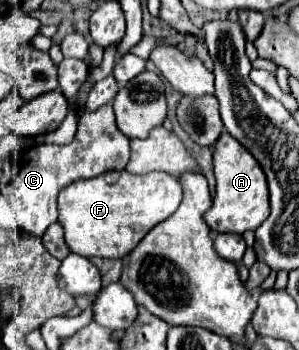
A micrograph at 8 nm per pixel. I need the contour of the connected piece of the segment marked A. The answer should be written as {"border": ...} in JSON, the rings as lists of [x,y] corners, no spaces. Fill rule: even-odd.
{"border":[[[222,132],[222,136],[214,144],[214,174],[216,174],[216,198],[212,202],[212,208],[204,214],[206,224],[212,232],[246,232],[258,228],[262,220],[270,214],[268,208],[268,186],[266,176],[260,168],[260,164],[250,156],[238,140],[234,140],[228,132]]]}

